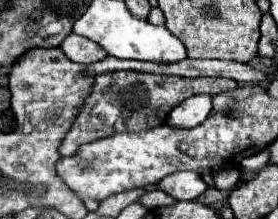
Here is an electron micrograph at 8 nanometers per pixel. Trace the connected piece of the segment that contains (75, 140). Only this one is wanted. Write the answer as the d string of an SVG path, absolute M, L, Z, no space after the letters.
M129 71L125 77L113 77L113 81L95 81L91 95L87 97L83 109L79 111L71 131L63 139L59 153L63 157L73 157L77 149L85 143L91 143L101 137L111 137L113 133L121 131L145 131L159 127L167 121L167 115L173 107L189 99L191 95L207 93L207 95L219 95L231 89L237 89L239 83L225 77L175 77L175 75L153 75L153 73L135 73Z

